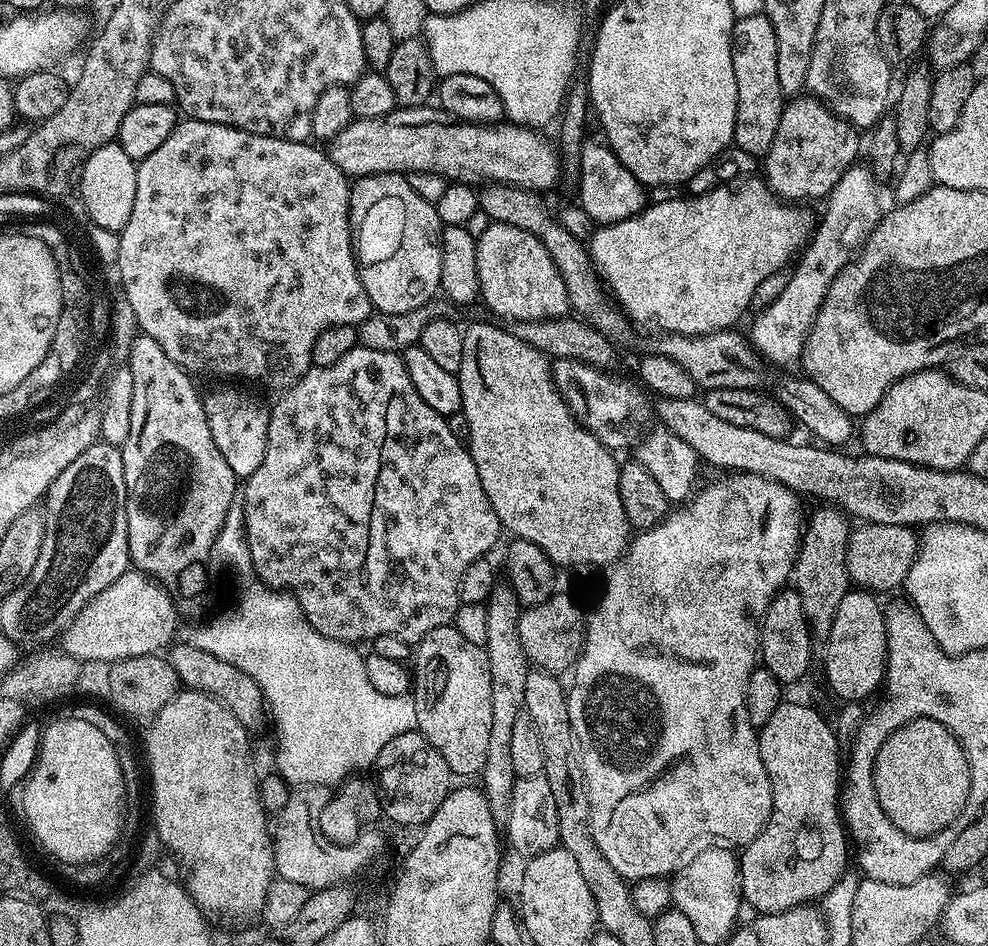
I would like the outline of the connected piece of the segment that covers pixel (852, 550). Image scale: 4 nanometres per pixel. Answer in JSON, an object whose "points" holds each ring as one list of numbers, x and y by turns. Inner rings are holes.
{"points":[[861,523,851,529,848,538,848,578,857,589,873,594,898,589,905,583,908,571,914,564,918,536,911,527,893,524]]}

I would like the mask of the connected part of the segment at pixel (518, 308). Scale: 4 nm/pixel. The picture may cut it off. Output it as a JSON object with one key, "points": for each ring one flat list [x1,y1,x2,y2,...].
{"points":[[492,223,476,242,479,299,490,311,513,320,549,320,569,315,566,285,545,246,517,226]]}

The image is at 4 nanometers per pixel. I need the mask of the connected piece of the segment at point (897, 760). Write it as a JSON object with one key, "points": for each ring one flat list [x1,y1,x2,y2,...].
{"points":[[926,718,903,724,882,744,872,780,879,805,890,822,906,835,920,839,957,823,972,789,969,760,956,736,940,722]]}

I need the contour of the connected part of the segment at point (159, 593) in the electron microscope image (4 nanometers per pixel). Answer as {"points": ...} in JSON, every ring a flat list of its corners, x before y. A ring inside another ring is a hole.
{"points":[[139,570,120,575,102,594,90,598,80,613,62,633,63,651,76,660,115,662,139,656,163,653,173,643,176,632,176,610,169,596,155,580]]}

